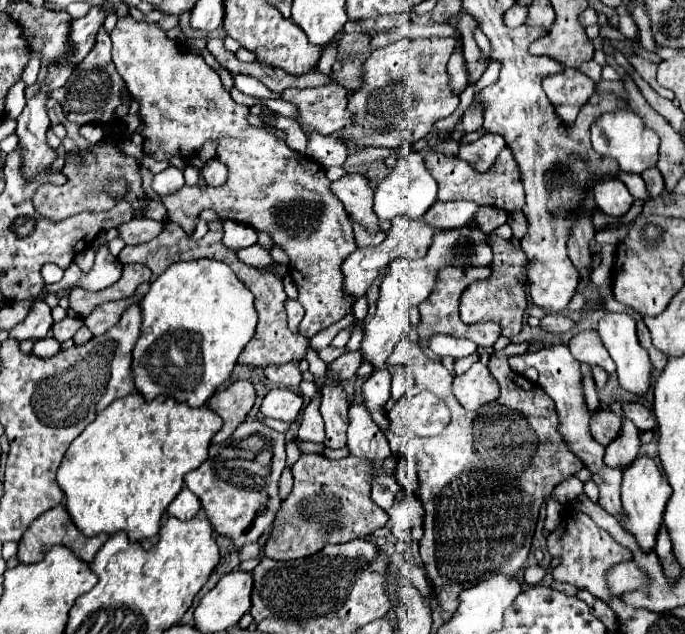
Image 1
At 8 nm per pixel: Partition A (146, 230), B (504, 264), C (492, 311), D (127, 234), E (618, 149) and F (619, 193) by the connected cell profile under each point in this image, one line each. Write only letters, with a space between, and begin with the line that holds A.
A D
B C
E
F

